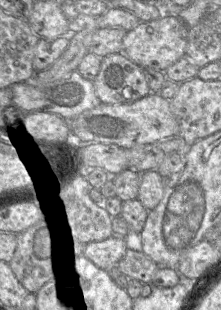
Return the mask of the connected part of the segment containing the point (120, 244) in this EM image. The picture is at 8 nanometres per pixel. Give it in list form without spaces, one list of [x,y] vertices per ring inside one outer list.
[[[115,236],[84,246],[84,257],[97,267],[108,270],[118,265],[127,251],[126,240]]]

